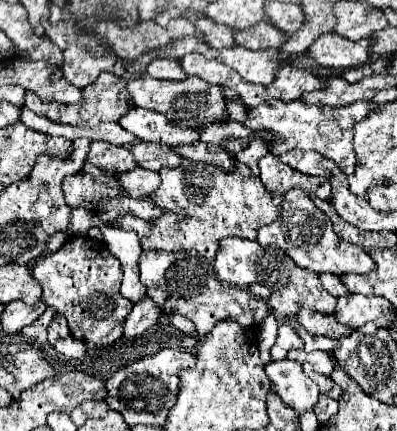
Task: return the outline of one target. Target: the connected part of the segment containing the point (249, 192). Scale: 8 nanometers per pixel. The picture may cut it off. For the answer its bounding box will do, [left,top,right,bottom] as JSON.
[114,159,282,259]

